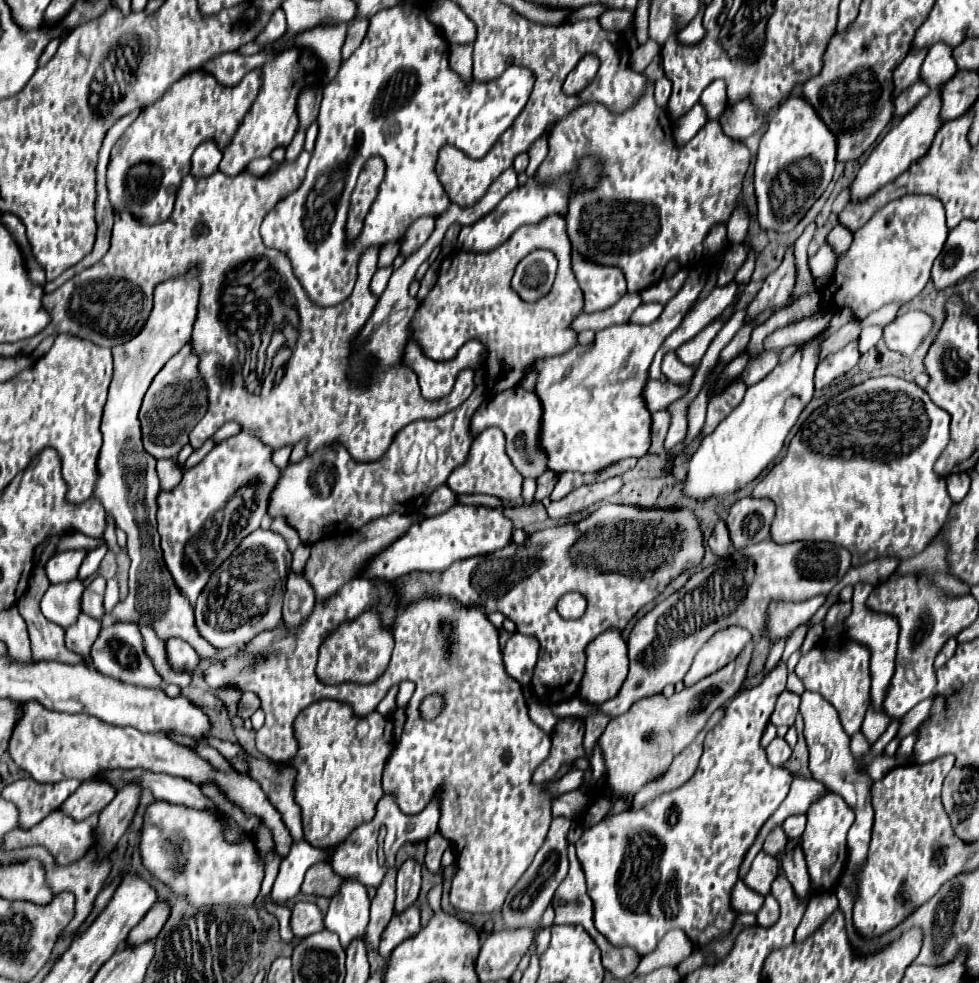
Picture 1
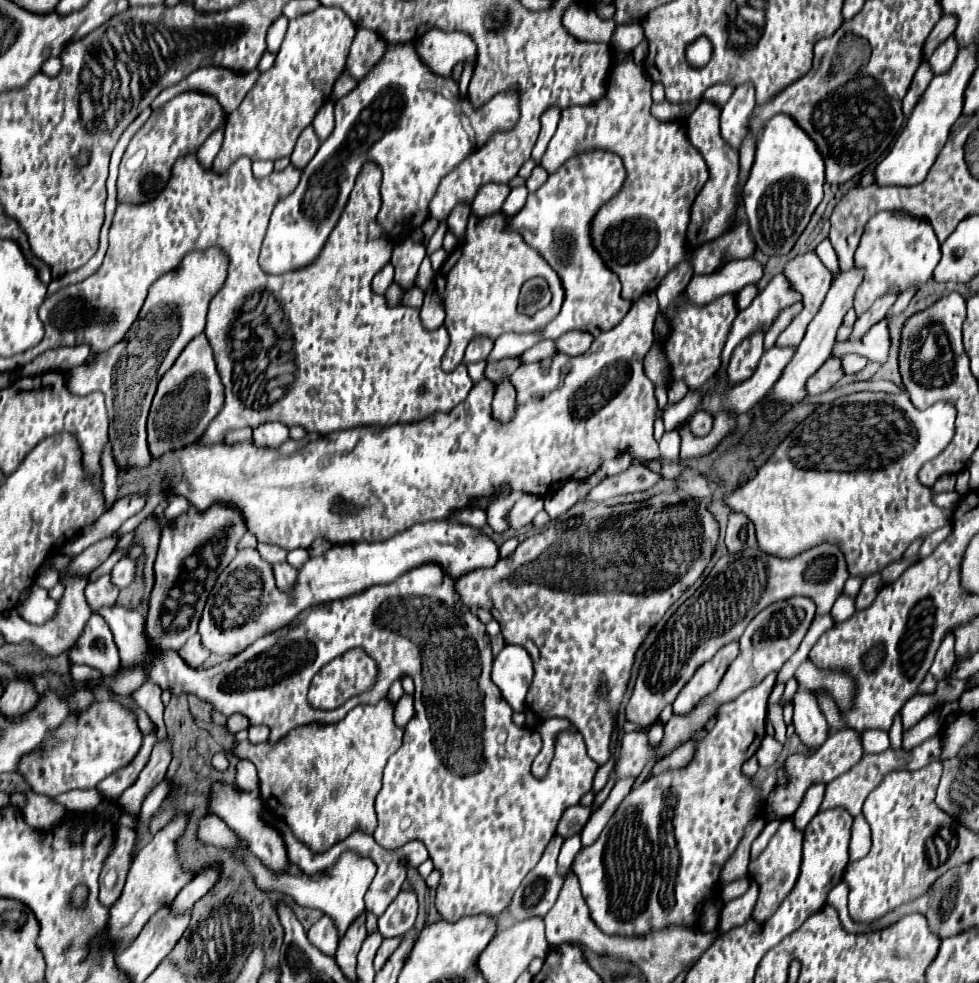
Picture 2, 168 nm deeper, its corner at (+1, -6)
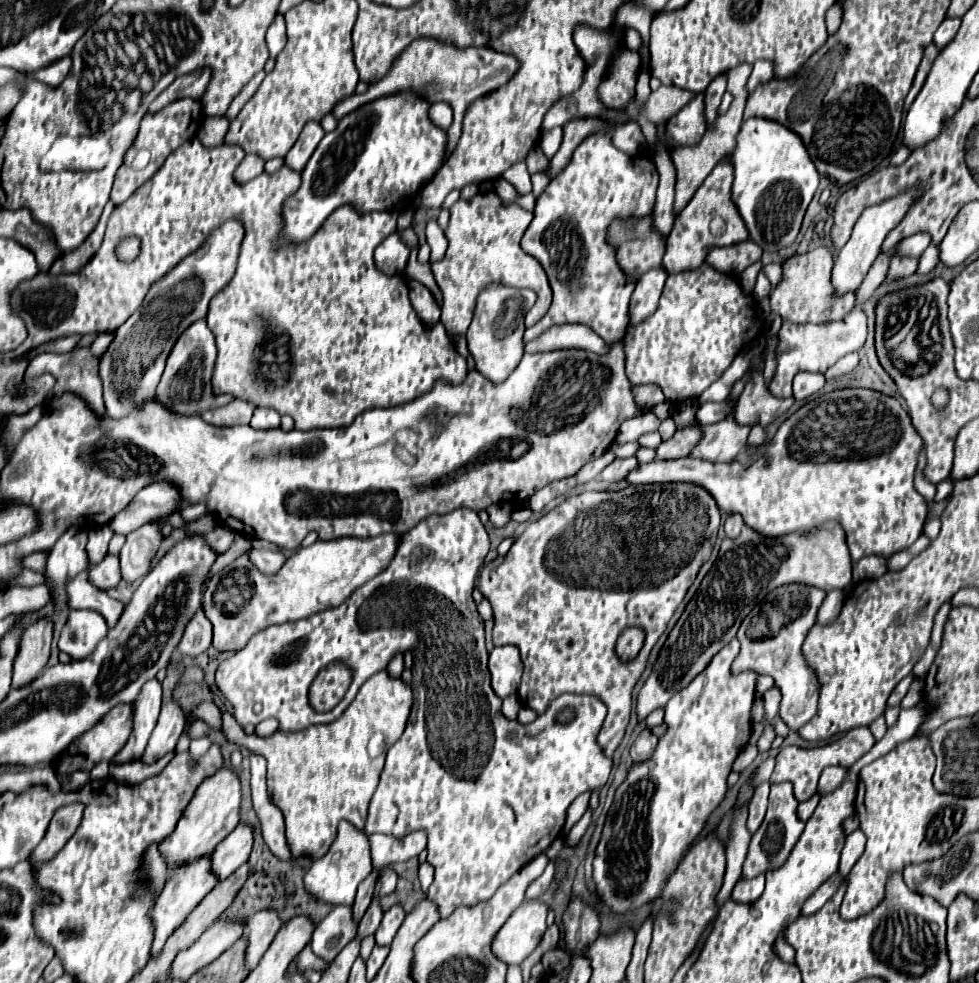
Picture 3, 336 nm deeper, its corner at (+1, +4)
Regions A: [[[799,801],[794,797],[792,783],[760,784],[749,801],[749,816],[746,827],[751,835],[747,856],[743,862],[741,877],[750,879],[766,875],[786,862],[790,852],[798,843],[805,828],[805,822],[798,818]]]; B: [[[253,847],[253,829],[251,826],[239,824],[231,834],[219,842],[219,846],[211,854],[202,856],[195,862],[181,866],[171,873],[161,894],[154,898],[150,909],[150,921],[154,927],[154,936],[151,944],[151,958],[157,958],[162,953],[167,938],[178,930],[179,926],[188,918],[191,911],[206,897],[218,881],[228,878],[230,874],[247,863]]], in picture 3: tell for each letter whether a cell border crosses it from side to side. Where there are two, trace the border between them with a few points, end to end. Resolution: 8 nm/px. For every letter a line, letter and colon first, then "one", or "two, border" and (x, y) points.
A: two, border (770, 786), (768, 788), (766, 813), (761, 824), (751, 835)
B: two, border (209, 854), (209, 871), (218, 880)

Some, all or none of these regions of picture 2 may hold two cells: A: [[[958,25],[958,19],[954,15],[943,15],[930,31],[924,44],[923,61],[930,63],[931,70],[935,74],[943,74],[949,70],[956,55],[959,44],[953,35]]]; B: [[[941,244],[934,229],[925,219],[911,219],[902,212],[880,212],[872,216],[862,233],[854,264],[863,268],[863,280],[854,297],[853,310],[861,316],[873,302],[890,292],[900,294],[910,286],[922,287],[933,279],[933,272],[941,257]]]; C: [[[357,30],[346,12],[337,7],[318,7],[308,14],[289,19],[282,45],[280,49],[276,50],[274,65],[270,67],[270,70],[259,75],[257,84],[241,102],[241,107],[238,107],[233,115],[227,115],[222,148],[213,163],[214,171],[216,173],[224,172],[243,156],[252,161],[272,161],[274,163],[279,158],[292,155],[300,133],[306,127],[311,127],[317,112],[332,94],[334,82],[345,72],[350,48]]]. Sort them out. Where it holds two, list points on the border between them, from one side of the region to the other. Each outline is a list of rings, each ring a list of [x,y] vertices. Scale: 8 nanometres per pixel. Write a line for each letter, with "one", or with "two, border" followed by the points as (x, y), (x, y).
A: two, border (952, 35), (949, 34), (933, 50), (927, 61)
B: one
C: one

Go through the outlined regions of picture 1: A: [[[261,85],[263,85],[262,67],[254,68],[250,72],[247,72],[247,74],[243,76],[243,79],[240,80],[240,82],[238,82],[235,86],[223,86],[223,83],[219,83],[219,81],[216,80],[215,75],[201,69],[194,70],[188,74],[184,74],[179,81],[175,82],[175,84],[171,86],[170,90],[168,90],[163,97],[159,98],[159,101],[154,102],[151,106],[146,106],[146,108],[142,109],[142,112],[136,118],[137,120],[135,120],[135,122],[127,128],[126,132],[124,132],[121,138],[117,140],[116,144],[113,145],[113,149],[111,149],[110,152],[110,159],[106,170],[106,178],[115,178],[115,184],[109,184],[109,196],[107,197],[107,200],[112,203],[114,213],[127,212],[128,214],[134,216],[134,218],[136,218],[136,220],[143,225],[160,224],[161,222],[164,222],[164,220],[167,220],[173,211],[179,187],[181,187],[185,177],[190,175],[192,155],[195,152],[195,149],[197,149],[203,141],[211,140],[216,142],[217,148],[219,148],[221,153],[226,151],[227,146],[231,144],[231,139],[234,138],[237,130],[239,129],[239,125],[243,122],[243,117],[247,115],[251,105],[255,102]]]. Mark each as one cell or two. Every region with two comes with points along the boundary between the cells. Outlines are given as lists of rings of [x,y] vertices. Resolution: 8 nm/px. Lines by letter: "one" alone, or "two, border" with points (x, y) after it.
A: one

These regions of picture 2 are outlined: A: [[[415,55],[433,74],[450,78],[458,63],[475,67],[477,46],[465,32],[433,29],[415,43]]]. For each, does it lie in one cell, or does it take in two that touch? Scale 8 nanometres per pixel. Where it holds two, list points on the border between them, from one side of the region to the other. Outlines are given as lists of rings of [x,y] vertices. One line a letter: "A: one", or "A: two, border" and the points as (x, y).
A: one

